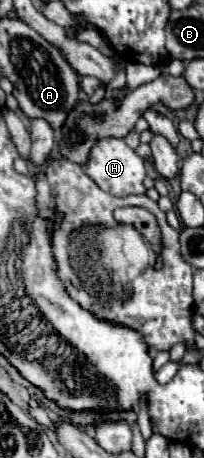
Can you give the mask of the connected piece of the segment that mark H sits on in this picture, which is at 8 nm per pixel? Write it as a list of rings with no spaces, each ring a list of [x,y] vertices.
[[[103,139],[93,147],[85,173],[111,195],[145,193],[145,161],[123,139]]]

